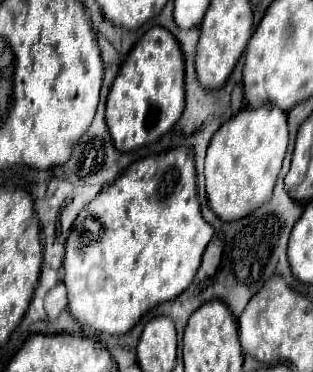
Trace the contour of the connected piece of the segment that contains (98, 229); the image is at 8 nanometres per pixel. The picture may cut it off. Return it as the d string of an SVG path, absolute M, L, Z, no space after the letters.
M181 146L133 162L107 190L99 192L81 210L71 228L63 260L69 312L79 324L91 326L97 332L113 336L127 334L147 310L175 300L191 286L211 236L213 228L203 220L197 200L193 150Z

